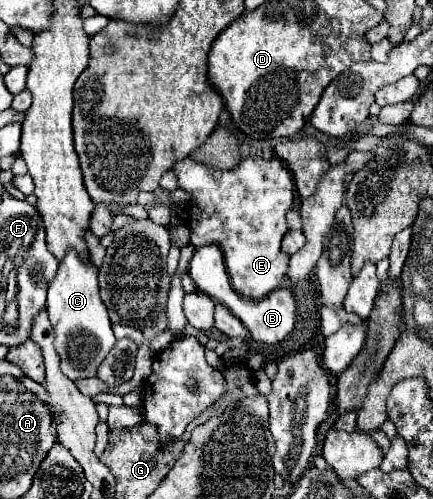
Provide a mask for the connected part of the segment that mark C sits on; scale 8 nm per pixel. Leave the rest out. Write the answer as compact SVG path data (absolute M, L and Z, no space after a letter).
M69 250L49 284L47 312L55 328L55 348L61 358L61 370L71 380L95 376L99 364L115 344L109 314L99 296L97 272L97 266L89 258L81 258L75 250Z

